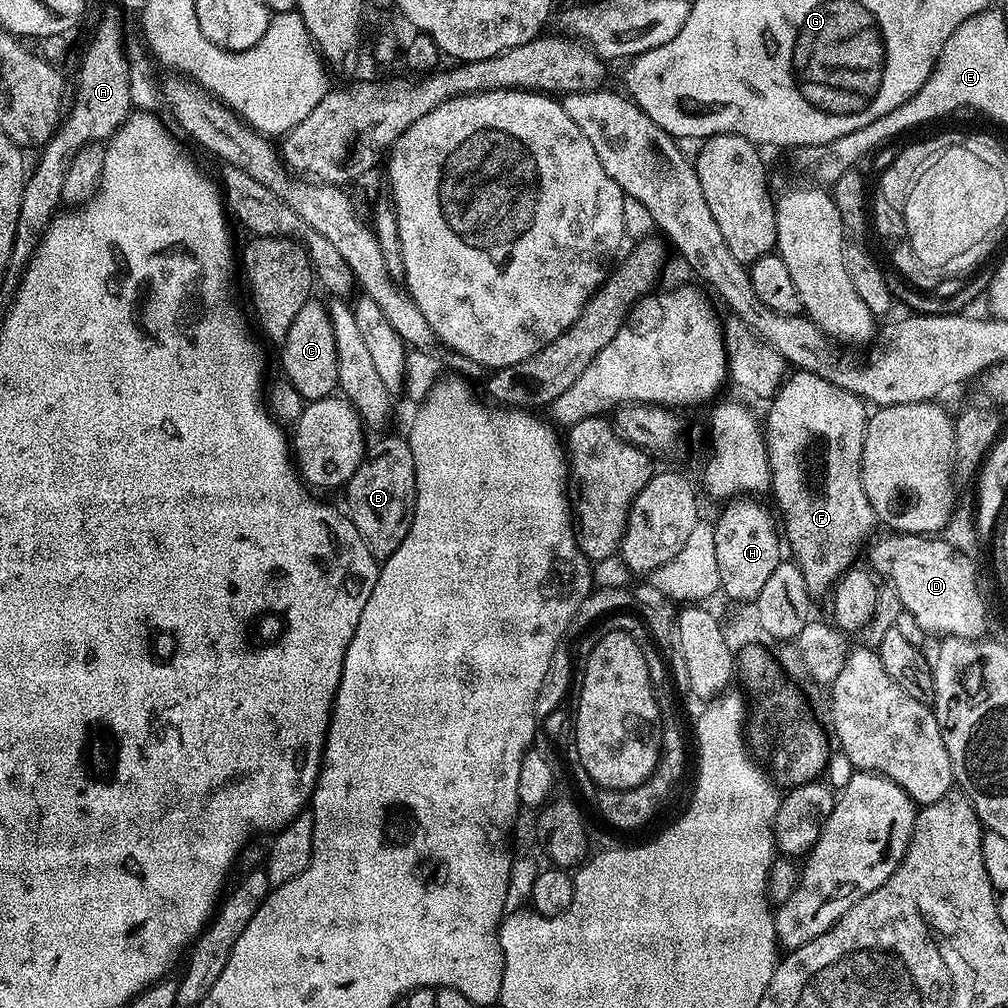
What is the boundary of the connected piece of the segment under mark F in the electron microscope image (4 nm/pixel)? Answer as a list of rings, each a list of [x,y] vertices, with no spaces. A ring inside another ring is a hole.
[[[797,370],[780,385],[768,406],[768,424],[766,420],[763,429],[768,446],[768,465],[772,471],[770,496],[776,499],[784,515],[782,536],[787,551],[788,548],[792,551],[791,559],[802,570],[802,578],[806,580],[809,593],[827,593],[837,578],[857,563],[856,551],[860,543],[867,538],[868,531],[878,524],[870,506],[870,498],[866,498],[860,473],[864,431],[870,412],[859,396],[817,374]]]

